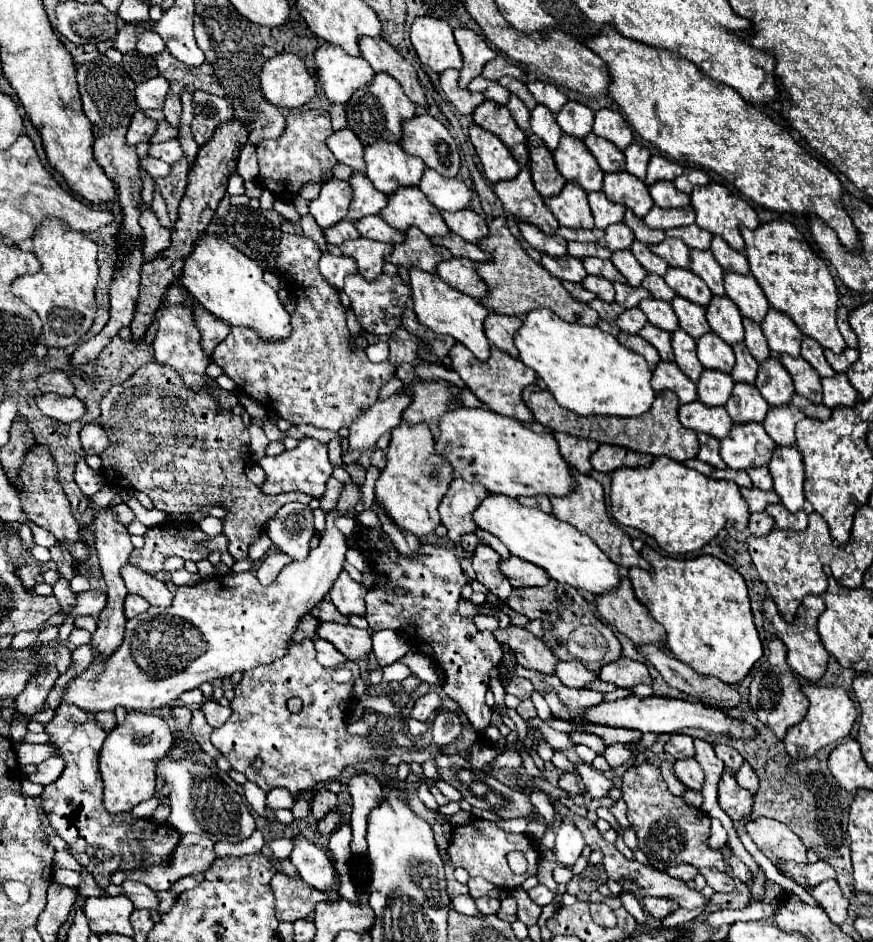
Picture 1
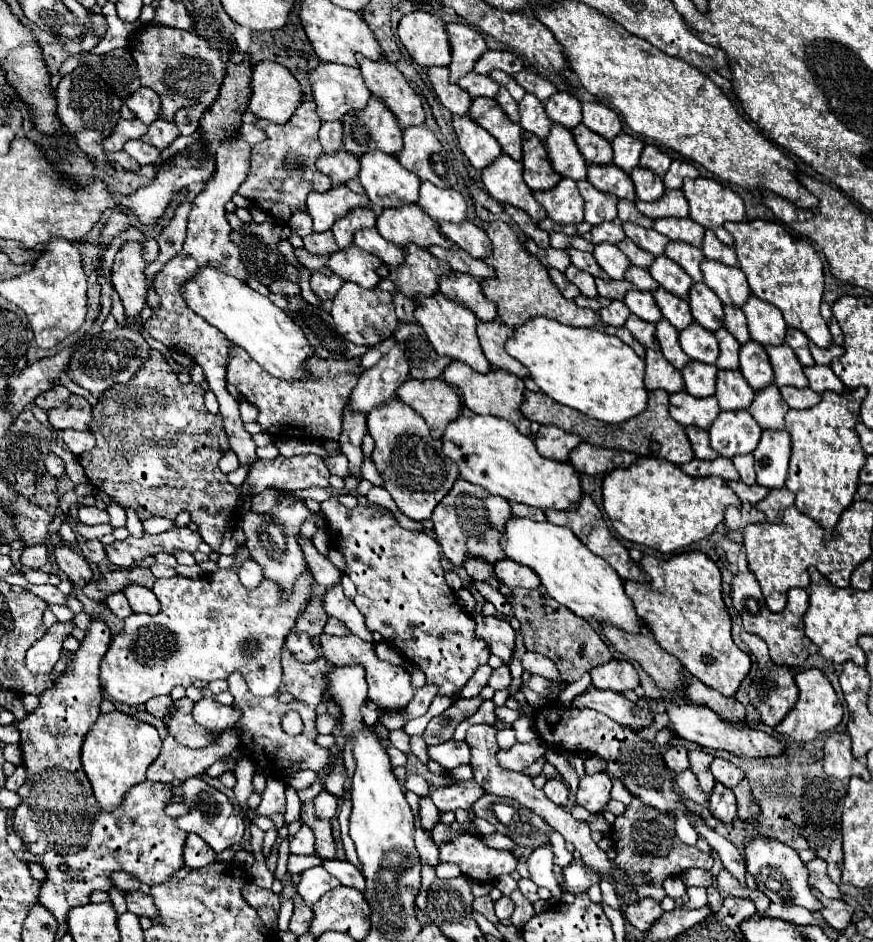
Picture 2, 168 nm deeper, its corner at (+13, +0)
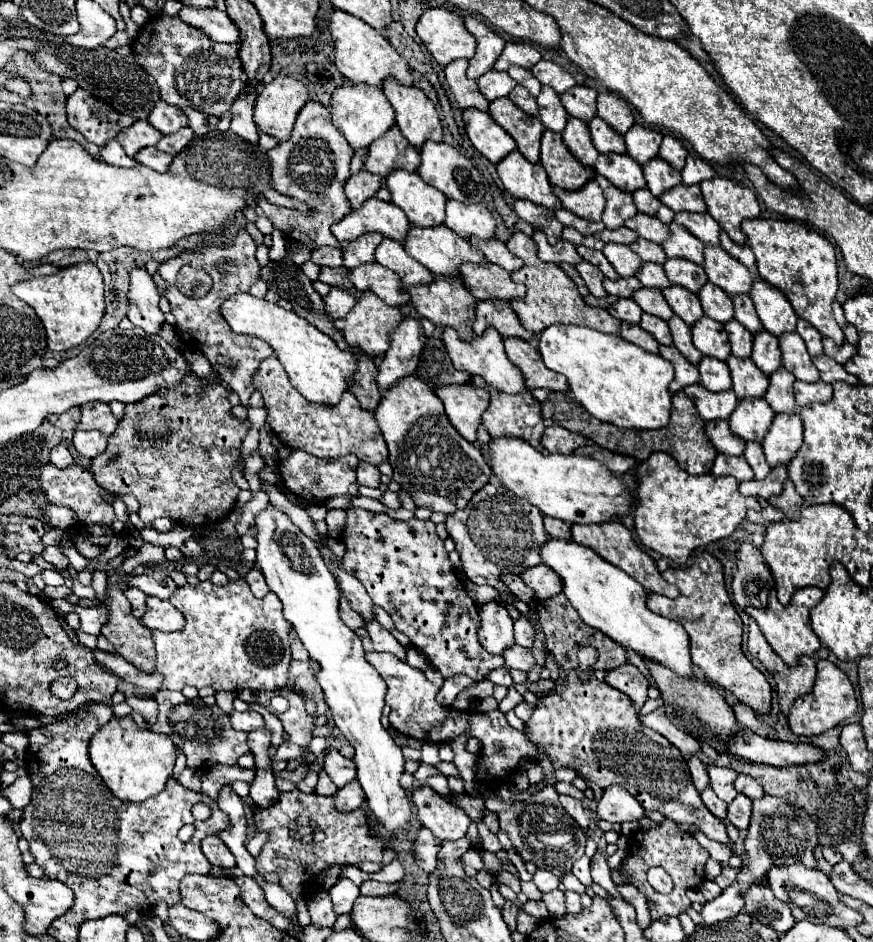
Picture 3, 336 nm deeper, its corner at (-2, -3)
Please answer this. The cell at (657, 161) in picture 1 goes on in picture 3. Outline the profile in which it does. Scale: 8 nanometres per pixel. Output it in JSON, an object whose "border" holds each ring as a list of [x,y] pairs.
{"border":[[[666,134],[664,138],[662,138],[662,144],[660,144],[660,158],[664,158],[666,162],[670,162],[676,170],[682,170],[682,166],[684,166],[684,160],[686,160],[686,156],[688,156],[688,150],[684,148],[684,144],[678,140],[678,138],[674,138],[672,134]]]}

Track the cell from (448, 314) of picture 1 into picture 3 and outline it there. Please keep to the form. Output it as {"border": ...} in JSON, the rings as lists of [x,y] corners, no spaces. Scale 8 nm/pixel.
{"border":[[[444,328],[444,338],[442,340],[446,344],[448,356],[450,356],[456,370],[464,370],[472,376],[482,376],[492,388],[508,392],[508,394],[518,394],[518,392],[526,390],[524,376],[520,376],[520,370],[510,364],[508,356],[504,356],[502,336],[494,328],[488,328],[482,338],[478,338],[478,336],[472,338],[472,342],[462,342],[452,328]]]}

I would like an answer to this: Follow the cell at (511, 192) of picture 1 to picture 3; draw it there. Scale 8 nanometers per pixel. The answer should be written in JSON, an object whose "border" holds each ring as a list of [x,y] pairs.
{"border":[[[512,150],[506,158],[502,158],[496,164],[496,170],[498,170],[498,176],[500,176],[504,188],[514,198],[532,200],[554,212],[562,208],[560,200],[556,200],[556,196],[552,192],[544,166],[528,162],[518,150]]]}

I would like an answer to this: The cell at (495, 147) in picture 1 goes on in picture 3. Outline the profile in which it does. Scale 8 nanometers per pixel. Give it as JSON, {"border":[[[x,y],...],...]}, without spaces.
{"border":[[[464,110],[462,120],[466,124],[466,134],[472,146],[482,152],[492,164],[498,164],[508,152],[516,148],[514,138],[498,126],[488,112],[482,110]]]}

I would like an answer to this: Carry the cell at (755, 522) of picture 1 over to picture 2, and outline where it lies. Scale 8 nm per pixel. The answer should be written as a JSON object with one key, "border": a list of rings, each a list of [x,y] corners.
{"border":[[[743,505],[741,509],[737,507],[729,507],[725,509],[725,527],[731,531],[739,531],[743,527],[747,527],[749,523],[761,523],[765,521],[765,515],[761,511],[757,511],[753,505]]]}

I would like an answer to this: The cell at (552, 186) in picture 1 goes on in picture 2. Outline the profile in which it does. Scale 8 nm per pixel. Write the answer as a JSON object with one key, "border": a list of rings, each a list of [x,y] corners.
{"border":[[[529,131],[523,133],[523,179],[531,191],[547,191],[561,181],[549,165],[543,143]]]}

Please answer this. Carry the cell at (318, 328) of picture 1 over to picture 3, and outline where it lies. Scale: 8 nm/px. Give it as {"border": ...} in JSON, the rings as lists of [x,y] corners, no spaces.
{"border":[[[270,356],[262,362],[260,370],[254,374],[254,384],[268,408],[268,424],[282,444],[296,450],[310,452],[312,456],[318,458],[338,458],[338,456],[354,454],[360,460],[366,460],[374,466],[388,460],[388,448],[374,420],[374,414],[364,410],[360,402],[354,398],[354,394],[346,392],[342,396],[342,402],[336,406],[310,404],[296,388],[292,388],[276,356]]]}

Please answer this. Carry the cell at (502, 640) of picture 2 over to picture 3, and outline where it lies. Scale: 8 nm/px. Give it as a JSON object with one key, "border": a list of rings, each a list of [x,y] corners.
{"border":[[[494,600],[480,604],[478,614],[480,614],[478,640],[488,652],[502,654],[504,648],[514,644],[512,618],[508,616],[508,610],[504,604]]]}

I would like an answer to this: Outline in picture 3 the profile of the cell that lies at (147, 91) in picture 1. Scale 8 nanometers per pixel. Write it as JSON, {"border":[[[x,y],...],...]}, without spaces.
{"border":[[[160,100],[160,102],[152,108],[152,112],[150,112],[150,116],[148,116],[148,122],[150,122],[156,130],[160,130],[162,134],[172,134],[172,132],[180,130],[182,126],[188,126],[188,118],[184,116],[184,112],[182,112],[180,108],[176,108],[176,106],[166,104],[164,100]]]}

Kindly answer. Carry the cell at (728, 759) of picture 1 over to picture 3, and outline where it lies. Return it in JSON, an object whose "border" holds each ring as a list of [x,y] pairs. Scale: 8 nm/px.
{"border":[[[740,774],[740,776],[736,778],[734,786],[736,786],[736,790],[738,790],[740,794],[744,794],[744,796],[748,796],[748,798],[752,798],[752,800],[764,796],[764,790],[760,788],[760,784],[756,784],[756,780],[750,778],[750,776]]]}

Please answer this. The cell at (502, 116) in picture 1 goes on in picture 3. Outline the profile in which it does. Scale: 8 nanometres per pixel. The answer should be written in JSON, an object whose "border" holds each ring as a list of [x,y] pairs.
{"border":[[[498,98],[490,102],[490,116],[500,124],[518,144],[518,150],[528,162],[540,162],[540,138],[544,126],[538,116],[522,112],[510,98]]]}

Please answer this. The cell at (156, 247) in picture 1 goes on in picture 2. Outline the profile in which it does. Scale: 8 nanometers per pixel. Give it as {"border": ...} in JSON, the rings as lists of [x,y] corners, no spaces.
{"border":[[[125,241],[115,255],[115,263],[111,267],[113,271],[113,285],[119,293],[125,317],[135,317],[145,305],[147,285],[145,285],[145,267],[149,265],[143,259],[143,243],[139,241]]]}

